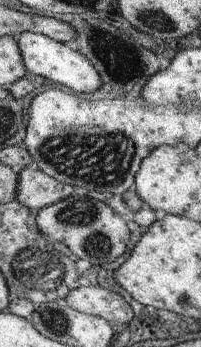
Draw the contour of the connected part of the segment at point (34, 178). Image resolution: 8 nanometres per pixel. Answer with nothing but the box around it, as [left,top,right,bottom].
[16,165,73,212]

